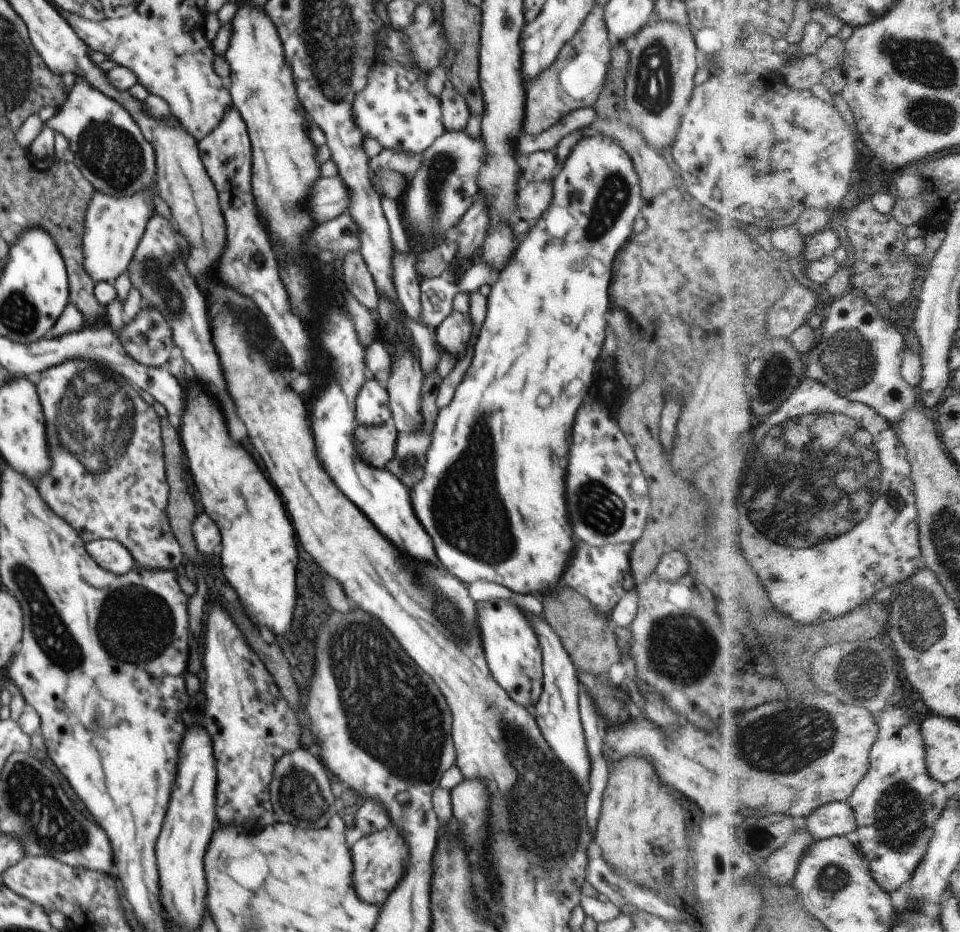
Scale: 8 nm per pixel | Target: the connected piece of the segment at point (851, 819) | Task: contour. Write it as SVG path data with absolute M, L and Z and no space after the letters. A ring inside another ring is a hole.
M833 802L812 813L804 826L815 839L845 837L858 830L858 817L854 807L847 802Z

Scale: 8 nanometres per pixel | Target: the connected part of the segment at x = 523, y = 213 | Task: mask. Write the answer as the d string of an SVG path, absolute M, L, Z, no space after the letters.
M524 182L517 196L517 210L521 220L538 220L553 199L553 182Z

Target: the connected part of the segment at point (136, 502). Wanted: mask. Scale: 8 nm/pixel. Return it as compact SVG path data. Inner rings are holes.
M81 358L65 360L52 368L44 370L44 372L36 376L34 383L40 404L42 405L43 415L45 416L46 440L51 458L50 468L36 482L37 489L46 501L46 504L60 518L63 518L85 543L98 539L114 539L128 549L128 552L130 552L136 564L140 567L180 571L184 564L182 560L186 560L186 556L182 552L180 543L173 535L167 513L169 484L165 469L161 418L154 411L154 407L140 397L140 389L134 386L130 380L118 374L118 372L110 372L110 370L102 368L100 364L95 364L94 361L87 361Z

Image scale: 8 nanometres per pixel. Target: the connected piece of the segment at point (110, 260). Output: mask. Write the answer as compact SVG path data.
M148 189L135 191L134 195L122 198L114 198L95 190L83 228L83 265L95 283L105 280L113 284L120 274L127 271L136 247L144 236L148 219L152 216L152 208L152 194Z

